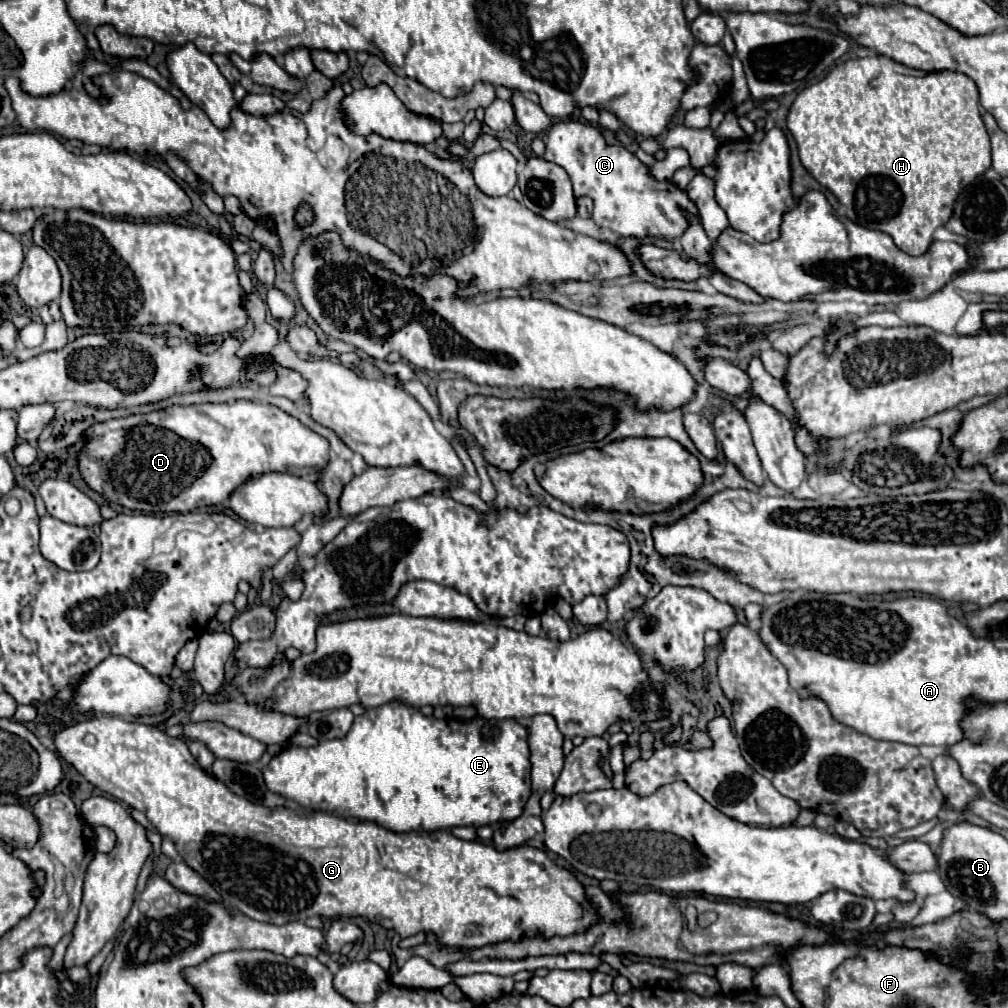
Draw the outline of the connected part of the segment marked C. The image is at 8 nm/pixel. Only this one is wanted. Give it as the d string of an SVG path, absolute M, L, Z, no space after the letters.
M578 121L552 125L542 159L566 169L574 185L574 195L592 197L591 219L596 224L605 223L620 237L662 237L666 241L674 241L688 229L688 215L698 217L698 209L694 201L688 199L686 191L676 187L672 181L656 181L650 177L648 167L642 165L626 147L608 145L598 127L582 125Z

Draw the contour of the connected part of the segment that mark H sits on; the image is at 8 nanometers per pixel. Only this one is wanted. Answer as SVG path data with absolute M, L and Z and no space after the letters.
M876 55L876 57L864 57L864 59L850 59L844 63L838 63L834 71L830 71L822 81L802 89L798 97L794 99L790 113L788 113L788 129L794 135L800 151L800 161L802 165L812 173L812 177L826 189L834 193L834 197L846 207L846 217L854 221L856 225L862 225L866 229L876 229L882 233L888 233L896 247L902 249L908 255L924 255L930 251L932 245L932 235L938 227L946 225L948 219L952 217L954 205L962 189L972 183L978 175L986 173L992 167L992 157L990 157L990 137L986 133L984 121L978 111L978 87L976 83L958 71L938 71L938 73L926 73L918 71L912 67L906 67L886 55Z

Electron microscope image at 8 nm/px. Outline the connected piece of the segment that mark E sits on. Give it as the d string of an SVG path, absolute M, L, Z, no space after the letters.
M386 703L378 709L368 709L364 715L356 717L352 731L344 739L319 741L317 746L310 748L290 745L290 747L282 749L276 757L272 757L272 761L266 767L262 767L262 775L264 775L264 783L270 791L274 791L286 799L292 799L308 809L320 809L320 811L338 813L344 817L358 817L364 821L374 821L382 827L388 827L390 831L436 831L436 829L446 829L446 827L454 827L454 825L482 827L482 825L490 825L496 821L512 821L512 819L520 817L528 797L532 795L528 759L530 759L530 750L526 743L526 727L513 719L502 719L502 721L490 719L488 721L488 719L474 717L468 723L438 721L434 717L424 717L414 707L408 707L402 703Z

